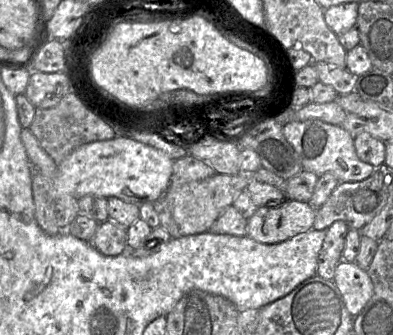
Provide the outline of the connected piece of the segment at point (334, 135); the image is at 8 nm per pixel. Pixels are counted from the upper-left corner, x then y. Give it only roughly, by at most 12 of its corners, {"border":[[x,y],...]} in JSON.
{"border":[[321,120],[282,121],[303,171],[358,182],[376,167]]}

